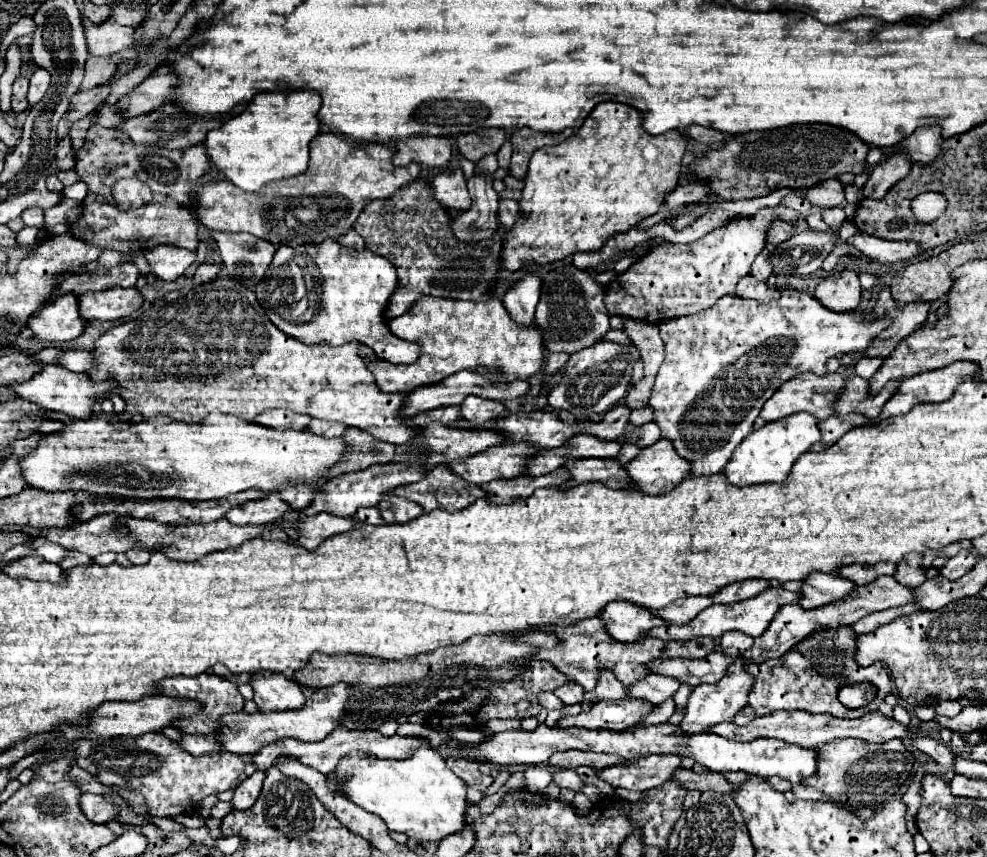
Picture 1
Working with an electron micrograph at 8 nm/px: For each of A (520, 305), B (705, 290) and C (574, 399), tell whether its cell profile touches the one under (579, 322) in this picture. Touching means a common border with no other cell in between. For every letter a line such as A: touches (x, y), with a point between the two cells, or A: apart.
A: touches (538, 300)
B: touches (603, 301)
C: touches (586, 347)

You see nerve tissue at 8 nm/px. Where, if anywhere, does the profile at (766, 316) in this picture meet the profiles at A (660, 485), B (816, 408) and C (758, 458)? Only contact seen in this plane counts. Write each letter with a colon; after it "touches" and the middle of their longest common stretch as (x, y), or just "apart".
A: touches (677, 454)
B: touches (786, 381)
C: touches (735, 448)

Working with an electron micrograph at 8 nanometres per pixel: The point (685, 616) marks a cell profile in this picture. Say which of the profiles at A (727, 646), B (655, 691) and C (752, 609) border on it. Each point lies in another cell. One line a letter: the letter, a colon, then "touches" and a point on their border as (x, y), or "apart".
A: apart
B: apart
C: touches (692, 619)

